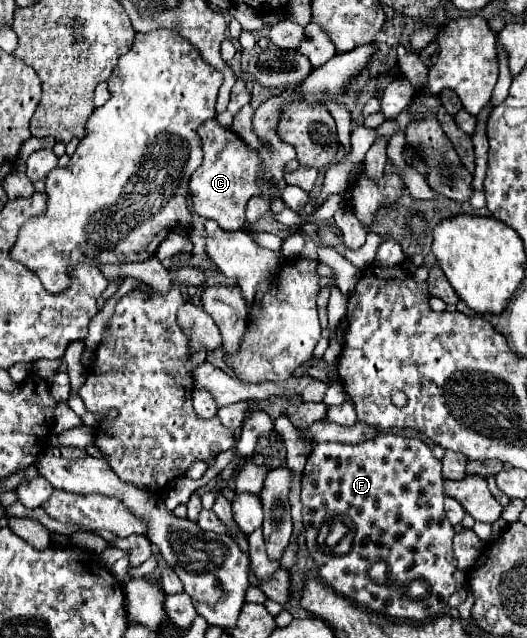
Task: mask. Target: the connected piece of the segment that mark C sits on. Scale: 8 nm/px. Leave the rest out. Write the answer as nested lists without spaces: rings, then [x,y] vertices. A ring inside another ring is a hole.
[[[216,119],[202,123],[200,139],[204,147],[204,161],[190,179],[190,197],[194,211],[206,219],[218,221],[224,231],[236,231],[244,225],[244,209],[250,197],[260,195],[256,191],[258,171],[262,171],[262,157],[250,149],[232,129],[222,127]]]

